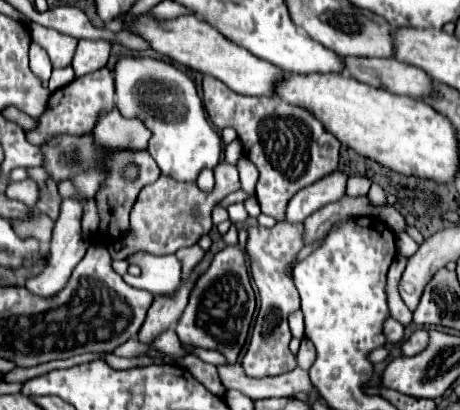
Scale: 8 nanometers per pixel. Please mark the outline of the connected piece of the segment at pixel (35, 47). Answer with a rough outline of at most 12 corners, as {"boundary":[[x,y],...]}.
{"boundary":[[36,42],[30,44],[30,70],[44,84],[52,64],[46,50]]}

